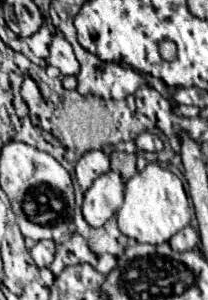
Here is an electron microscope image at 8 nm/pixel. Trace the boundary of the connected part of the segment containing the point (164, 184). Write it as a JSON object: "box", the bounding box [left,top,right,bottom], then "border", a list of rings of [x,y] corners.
{"box":[116,163,192,245],"border":[[[148,163],[144,171],[138,171],[130,181],[126,181],[124,203],[116,215],[118,227],[126,237],[150,245],[160,245],[168,241],[172,235],[188,227],[192,221],[188,195],[184,191],[180,177],[176,177],[172,171],[158,163]]]}

